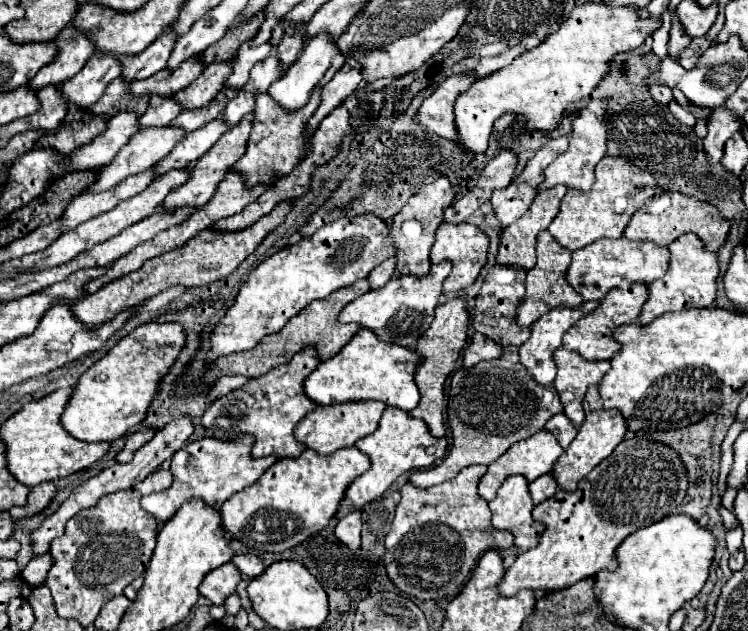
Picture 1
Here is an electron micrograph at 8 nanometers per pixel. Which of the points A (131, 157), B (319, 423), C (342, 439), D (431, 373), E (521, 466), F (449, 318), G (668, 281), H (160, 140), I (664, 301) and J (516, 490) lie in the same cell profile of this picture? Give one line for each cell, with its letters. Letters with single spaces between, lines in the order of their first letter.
A H
B C
D F
E
G I
J

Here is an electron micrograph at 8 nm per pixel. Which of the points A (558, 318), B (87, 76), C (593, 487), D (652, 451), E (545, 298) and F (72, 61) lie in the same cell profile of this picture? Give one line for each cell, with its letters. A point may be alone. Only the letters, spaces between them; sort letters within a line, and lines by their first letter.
A
B
C D
E
F

